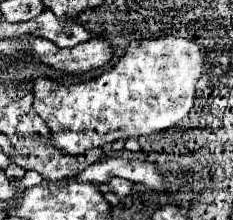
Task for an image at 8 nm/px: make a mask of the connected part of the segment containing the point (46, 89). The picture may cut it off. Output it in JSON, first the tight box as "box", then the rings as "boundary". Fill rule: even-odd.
{"box":[32,37,206,155],"boundary":[[[156,37],[144,41],[132,41],[128,53],[116,65],[116,69],[78,83],[62,83],[50,79],[38,79],[32,85],[34,109],[46,121],[52,131],[52,143],[70,155],[84,155],[92,147],[102,147],[118,139],[142,137],[156,131],[164,131],[180,123],[194,105],[194,85],[206,69],[204,53],[194,41],[180,37]]]}

